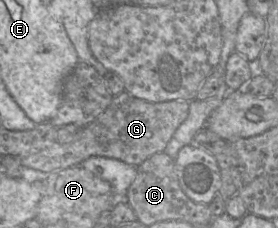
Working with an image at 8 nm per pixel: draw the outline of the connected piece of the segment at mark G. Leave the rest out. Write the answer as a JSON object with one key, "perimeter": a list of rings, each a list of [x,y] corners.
{"perimeter":[[[125,90],[115,95],[110,105],[99,116],[66,142],[56,142],[39,151],[17,157],[24,167],[46,173],[81,166],[86,159],[95,156],[117,159],[138,167],[150,156],[164,152],[188,113],[188,101],[150,102],[134,97]]]}

